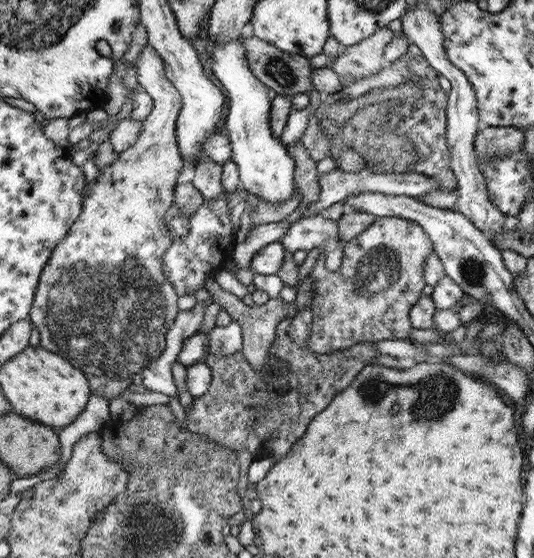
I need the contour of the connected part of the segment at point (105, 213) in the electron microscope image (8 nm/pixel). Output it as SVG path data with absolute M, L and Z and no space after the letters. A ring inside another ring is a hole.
M147 43L141 54L134 62L136 65L136 76L142 88L153 98L153 109L151 114L142 122L142 129L139 132L137 141L124 152L118 153L116 159L103 168L99 168L99 175L96 181L88 185L88 204L84 205L84 216L78 216L76 228L72 228L72 236L68 236L68 240L62 240L59 246L53 252L50 262L43 268L42 276L39 280L34 304L31 308L29 319L40 333L39 346L58 353L60 357L67 358L72 366L76 369L87 372L89 376L106 376L110 380L122 380L127 384L132 382L132 376L136 373L142 373L148 369L159 357L163 355L163 351L167 348L167 333L175 325L178 318L179 298L176 296L175 285L167 279L166 270L163 268L163 257L167 254L168 248L171 247L173 238L170 238L171 231L166 230L166 222L164 222L164 214L166 210L172 206L174 200L176 180L184 166L182 153L178 145L177 124L179 116L182 112L183 97L179 89L172 84L171 79L167 76L166 65L163 63L162 57L156 52L156 49Z

